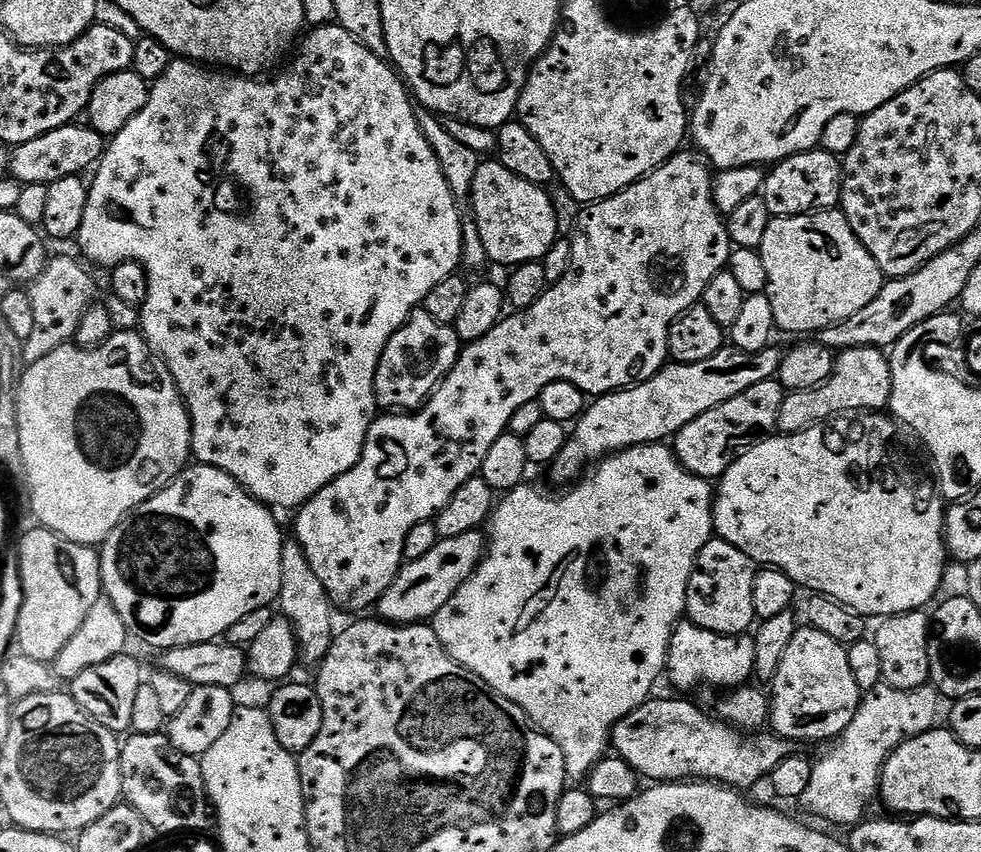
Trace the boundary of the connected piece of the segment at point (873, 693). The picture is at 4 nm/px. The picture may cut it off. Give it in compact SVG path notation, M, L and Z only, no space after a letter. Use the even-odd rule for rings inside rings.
M881 682L876 688L863 693L854 722L836 737L832 748L812 765L810 786L799 799L808 812L832 824L855 826L869 815L868 807L878 800L880 775L888 755L899 744L937 727L936 715L940 712L941 697L935 687L925 686L912 692L894 690Z

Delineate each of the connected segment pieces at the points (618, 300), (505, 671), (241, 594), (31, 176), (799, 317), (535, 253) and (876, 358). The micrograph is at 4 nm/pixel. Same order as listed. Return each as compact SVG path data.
M681 150L676 155L670 157L665 164L655 168L650 174L646 174L638 182L634 182L626 190L622 190L618 194L614 194L610 198L600 200L596 204L587 205L581 211L580 218L576 223L575 233L571 237L572 242L572 261L570 262L570 270L566 270L566 274L556 284L551 285L542 294L542 298L538 298L538 302L534 302L534 306L517 311L515 314L505 315L504 319L500 321L498 326L494 326L494 330L490 330L490 334L486 334L481 340L473 340L465 343L460 349L460 356L456 360L456 365L450 370L448 377L439 384L438 387L429 396L428 401L425 402L424 407L419 410L404 410L399 414L380 414L373 420L370 430L366 434L366 442L362 446L362 458L358 458L358 462L350 470L346 470L346 474L342 474L334 482L330 482L330 486L326 486L322 490L318 490L318 494L314 494L314 498L307 500L303 508L295 513L296 516L296 532L294 532L294 539L302 546L302 550L306 554L306 558L310 558L310 566L314 566L314 574L318 574L318 579L322 582L322 586L326 586L326 594L332 600L333 605L337 609L340 608L344 612L360 612L356 614L364 614L364 612L371 609L380 599L382 594L396 581L396 576L399 574L402 565L405 563L404 547L406 546L406 534L410 534L410 530L414 530L414 526L418 526L418 522L426 522L432 520L437 512L442 510L442 506L446 506L446 502L450 502L450 498L454 498L454 493L458 490L458 486L462 486L462 482L466 482L471 476L479 473L482 462L486 458L486 453L490 451L490 446L494 446L494 442L498 442L498 438L508 431L508 423L510 418L514 418L514 410L518 410L518 406L526 406L526 402L531 400L539 400L541 390L550 382L574 382L574 386L578 386L578 390L582 390L589 397L595 398L604 396L607 392L619 392L622 388L632 388L635 384L646 382L650 378L654 378L654 374L658 374L661 368L665 367L666 361L669 359L668 354L668 331L675 320L679 318L686 310L690 310L690 306L701 303L706 286L710 286L710 278L714 278L714 274L725 271L728 267L728 259L733 250L733 242L728 233L728 225L725 217L721 216L719 210L714 206L714 198L712 197L712 177L713 173L710 171L709 165L695 151L687 152Z
M667 443L639 444L614 456L601 460L587 478L581 479L575 486L569 487L561 496L552 492L543 492L540 488L531 488L531 483L519 484L513 492L507 493L504 500L495 505L490 517L490 543L486 548L484 561L476 573L438 610L430 623L438 634L438 642L454 662L466 670L478 674L482 682L494 686L502 698L510 698L528 716L533 728L545 732L562 750L566 762L566 774L569 781L583 781L593 768L604 759L610 748L612 727L622 718L629 716L638 706L642 706L653 695L652 687L665 675L668 666L670 638L676 625L685 615L686 590L690 586L690 574L702 554L702 546L714 539L712 526L712 501L714 488L701 476L690 474L680 464L675 451Z
M193 463L184 469L179 476L175 476L167 486L154 498L142 502L126 517L120 521L120 525L104 539L100 553L100 582L103 595L114 602L114 610L122 614L122 622L126 622L126 630L129 637L141 640L144 644L149 644L155 650L166 648L177 648L178 646L194 646L195 644L211 644L219 641L234 622L240 621L245 614L250 614L253 610L267 608L279 597L282 586L282 550L286 539L285 533L280 533L280 524L275 520L273 509L266 504L261 504L250 495L246 489L230 474L218 470L214 466Z
M73 122L58 130L50 130L50 134L42 134L42 138L34 138L25 144L17 144L10 152L10 176L17 184L53 184L62 178L80 176L84 171L100 163L100 157L106 147L105 137L100 136L91 126L79 128Z
M839 210L812 212L808 216L775 217L770 222L770 226L766 226L766 234L762 237L762 246L758 251L762 258L762 263L766 265L766 278L768 279L766 294L770 298L770 306L774 310L774 322L781 333L809 332L809 334L815 334L823 330L823 328L834 326L838 322L850 318L850 314L858 314L858 310L862 310L862 306L870 306L870 302L874 302L874 298L882 290L882 286L886 282L886 277L883 270L878 266L878 262L874 262L870 250L866 250L866 246L862 246L862 242L854 234L850 222L845 218L843 212Z
M495 158L485 159L478 166L478 174L474 174L474 184L472 186L472 213L476 219L478 226L478 234L482 234L482 246L486 246L486 254L489 261L495 264L508 264L507 266L515 266L518 264L525 264L526 262L534 262L535 260L543 261L544 255L550 250L550 246L554 246L557 240L558 222L555 220L554 208L551 206L551 198L547 191L539 184L531 184L526 182L526 178L518 178L518 174L510 174L510 170L506 170L506 166L502 166L499 160Z
M848 348L836 356L836 365L828 381L814 390L787 393L782 402L782 410L778 410L777 429L781 433L801 432L813 424L823 424L833 418L845 414L860 414L865 410L887 409L890 390L892 389L892 366L889 357L878 348Z

